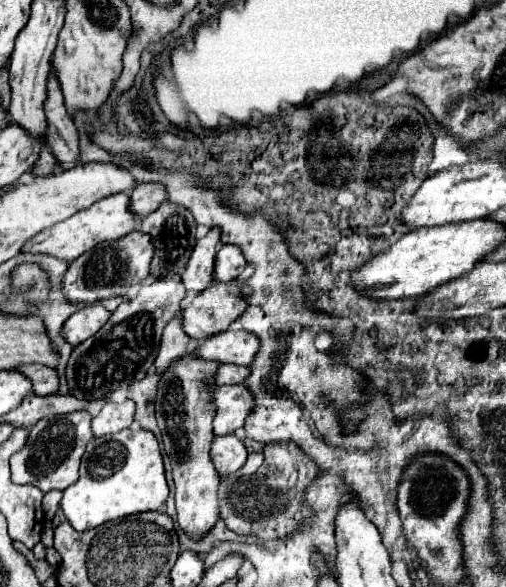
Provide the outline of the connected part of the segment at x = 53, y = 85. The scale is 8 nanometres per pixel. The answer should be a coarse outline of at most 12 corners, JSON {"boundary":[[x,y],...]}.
{"boundary":[[48,79],[50,145],[62,169],[80,163],[78,131],[58,79]]}

